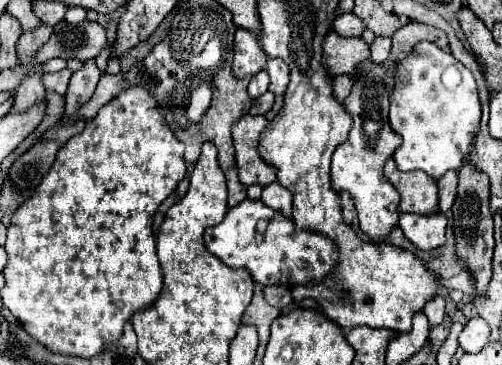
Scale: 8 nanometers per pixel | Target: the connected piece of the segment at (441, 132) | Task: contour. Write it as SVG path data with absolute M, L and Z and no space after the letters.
M420 41L396 71L388 121L402 137L402 147L394 153L400 171L420 169L438 179L442 173L458 169L462 159L470 155L480 123L480 101L470 69L456 61L452 53L430 41Z

